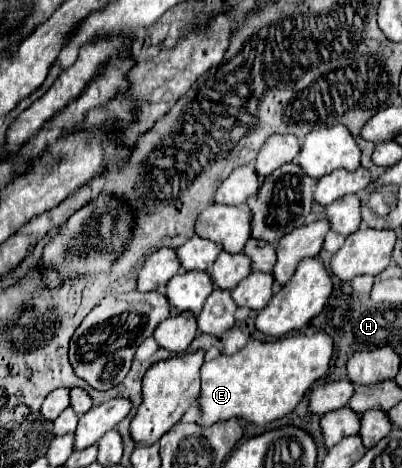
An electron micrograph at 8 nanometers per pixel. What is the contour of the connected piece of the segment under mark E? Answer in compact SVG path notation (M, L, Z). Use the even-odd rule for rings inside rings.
M325 332L311 336L285 336L275 342L249 340L249 344L233 356L217 356L201 366L201 418L197 424L213 426L229 418L245 418L257 426L287 416L305 396L315 380L327 370L333 356L333 340Z

